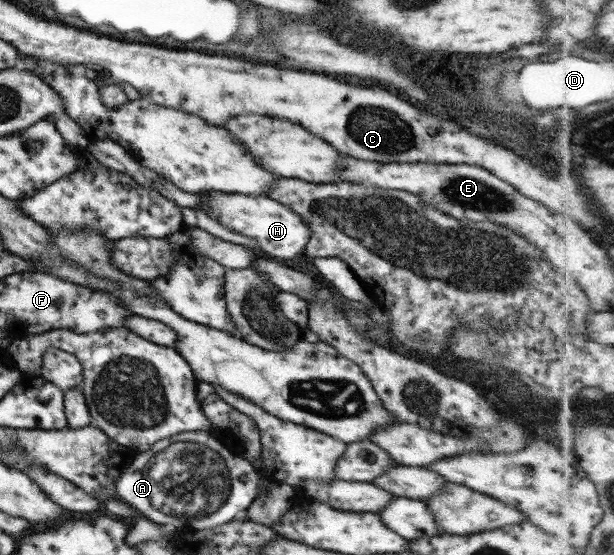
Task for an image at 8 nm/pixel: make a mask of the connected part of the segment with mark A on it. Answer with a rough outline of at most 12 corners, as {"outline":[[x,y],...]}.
{"outline":[[205,431],[134,454],[114,482],[157,524],[213,529],[256,498],[257,464]]}

